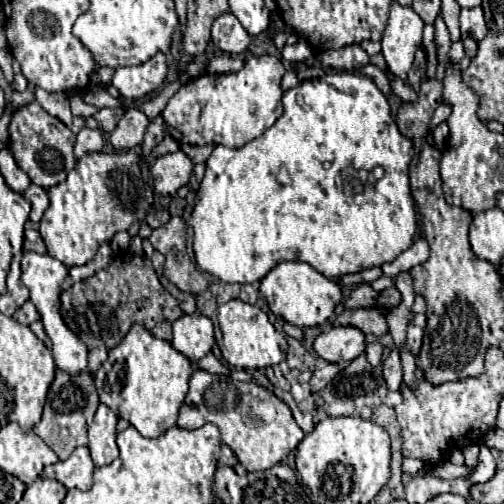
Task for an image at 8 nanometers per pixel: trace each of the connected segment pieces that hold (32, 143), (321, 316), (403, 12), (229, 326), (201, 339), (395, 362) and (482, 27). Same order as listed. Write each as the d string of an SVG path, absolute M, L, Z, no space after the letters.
M36 101L12 113L8 133L10 133L8 149L12 151L18 167L30 177L32 183L44 189L62 183L68 171L72 171L72 167L76 165L76 157L74 157L76 135L60 119L48 115Z
M286 261L276 265L262 281L260 281L260 293L264 295L270 311L276 317L282 317L284 321L296 325L296 327L314 327L324 325L332 315L336 305L342 299L340 285L334 279L324 277L314 267L302 261Z
M392 1L390 19L380 43L388 69L402 81L406 81L414 53L422 45L422 27L424 21L412 7L404 7Z
M232 299L224 303L218 309L218 323L224 333L222 341L222 357L238 369L264 369L270 365L278 365L286 359L286 349L288 343L282 333L274 329L274 325L268 321L268 315L240 299Z
M182 315L172 323L172 347L184 353L192 363L202 359L215 344L214 325L206 315Z
M392 349L388 359L384 361L384 379L390 391L398 391L402 385L402 365L400 365L400 355L398 349Z
M474 7L460 13L460 29L462 29L462 39L472 37L476 41L482 41L488 33L488 27L484 23L484 13L482 7Z

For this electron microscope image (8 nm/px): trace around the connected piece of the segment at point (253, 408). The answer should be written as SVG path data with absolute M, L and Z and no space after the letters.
M194 369L190 391L178 415L178 425L182 429L198 429L204 423L214 423L220 429L222 441L234 451L246 471L264 471L278 465L304 439L290 407L268 389L252 381L234 383L226 375L212 375L208 371Z

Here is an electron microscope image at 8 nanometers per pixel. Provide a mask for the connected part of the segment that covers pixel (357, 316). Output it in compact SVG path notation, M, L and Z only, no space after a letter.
M372 307L372 309L346 309L344 313L340 313L336 317L334 325L352 325L352 327L358 327L360 331L376 335L376 337L388 333L386 317L376 307Z

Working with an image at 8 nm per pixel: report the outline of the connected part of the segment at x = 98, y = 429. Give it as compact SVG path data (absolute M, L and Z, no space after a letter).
M100 405L92 425L88 427L88 439L90 439L88 449L96 467L110 465L118 457L116 423L118 423L118 415L110 407Z

